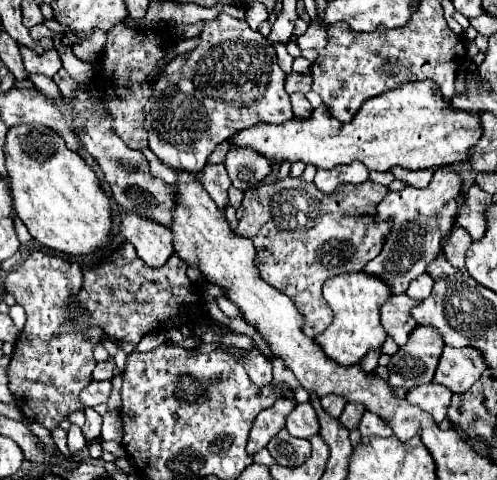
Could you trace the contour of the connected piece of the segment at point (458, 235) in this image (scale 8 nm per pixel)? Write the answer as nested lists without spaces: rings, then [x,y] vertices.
[[[456,224],[456,228],[452,226],[452,230],[450,230],[448,238],[446,238],[446,244],[444,244],[444,250],[442,252],[444,252],[446,260],[454,268],[462,268],[464,266],[464,254],[468,250],[470,242],[472,242],[472,238],[470,238],[470,234],[464,228],[460,228],[458,224]]]

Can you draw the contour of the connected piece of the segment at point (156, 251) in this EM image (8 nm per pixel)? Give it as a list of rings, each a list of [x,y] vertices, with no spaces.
[[[122,214],[120,216],[120,234],[136,248],[136,254],[148,266],[162,266],[174,252],[172,232],[166,226],[156,226],[140,214]]]

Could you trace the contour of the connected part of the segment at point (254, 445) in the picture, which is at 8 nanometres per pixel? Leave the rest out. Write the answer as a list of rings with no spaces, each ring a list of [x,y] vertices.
[[[278,398],[274,402],[274,406],[262,410],[256,420],[254,420],[254,426],[250,430],[250,438],[248,438],[248,444],[246,444],[246,452],[252,456],[256,454],[258,450],[262,450],[282,428],[284,428],[284,422],[286,422],[286,416],[290,414],[290,410],[294,408],[296,404],[292,400],[286,400],[286,398]]]

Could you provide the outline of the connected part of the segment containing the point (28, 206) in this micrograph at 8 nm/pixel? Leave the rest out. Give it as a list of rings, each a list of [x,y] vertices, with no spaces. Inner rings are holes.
[[[36,124],[12,126],[6,134],[4,156],[6,156],[6,170],[10,176],[14,210],[34,240],[38,240],[42,246],[48,246],[56,252],[72,254],[72,256],[90,254],[108,242],[108,234],[112,226],[110,200],[102,192],[92,168],[80,158],[80,154],[68,150],[62,136],[58,136],[48,126],[36,126]]]

